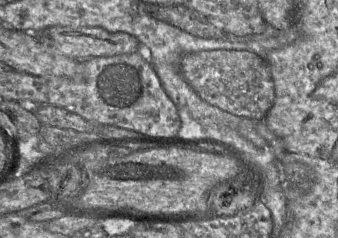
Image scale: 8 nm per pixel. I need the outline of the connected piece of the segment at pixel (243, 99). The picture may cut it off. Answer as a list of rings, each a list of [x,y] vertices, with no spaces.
[[[201,50],[182,55],[180,73],[197,94],[233,115],[261,120],[272,107],[275,87],[265,58],[246,50]]]

